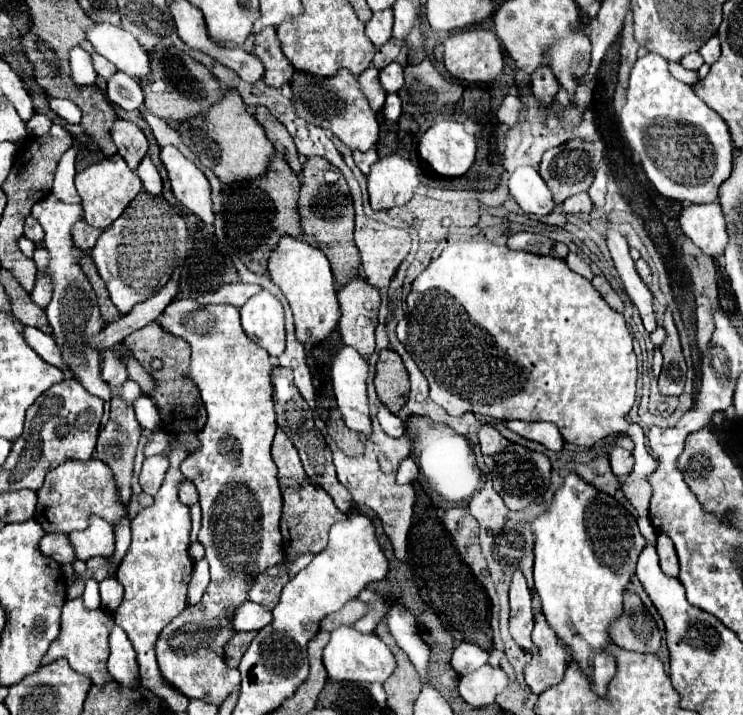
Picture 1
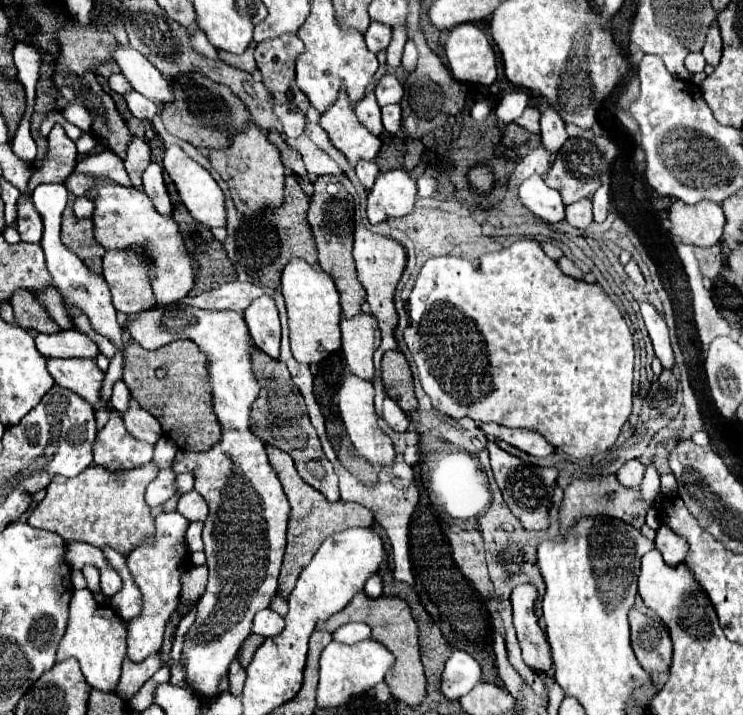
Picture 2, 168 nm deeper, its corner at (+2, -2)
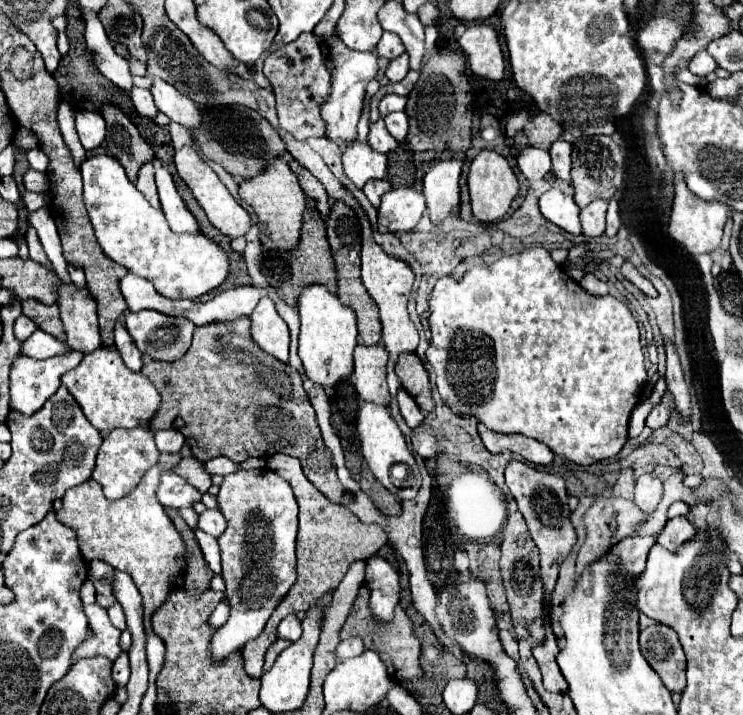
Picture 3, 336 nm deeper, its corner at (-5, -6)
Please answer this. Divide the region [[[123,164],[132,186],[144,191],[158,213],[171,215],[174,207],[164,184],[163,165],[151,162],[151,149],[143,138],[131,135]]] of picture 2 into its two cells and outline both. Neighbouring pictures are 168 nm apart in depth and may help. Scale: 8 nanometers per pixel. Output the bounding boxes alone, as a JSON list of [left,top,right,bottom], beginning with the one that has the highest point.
[[123,135,151,191],[142,162,174,215]]

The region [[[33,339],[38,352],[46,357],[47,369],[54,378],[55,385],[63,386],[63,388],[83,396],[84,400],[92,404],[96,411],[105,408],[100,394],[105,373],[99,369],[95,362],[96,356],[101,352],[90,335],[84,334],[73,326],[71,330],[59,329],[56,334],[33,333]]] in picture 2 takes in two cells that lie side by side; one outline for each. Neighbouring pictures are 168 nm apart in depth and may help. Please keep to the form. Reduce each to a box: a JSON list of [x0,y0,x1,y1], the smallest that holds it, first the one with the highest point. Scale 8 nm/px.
[[33,326,101,360],[46,357,105,411]]

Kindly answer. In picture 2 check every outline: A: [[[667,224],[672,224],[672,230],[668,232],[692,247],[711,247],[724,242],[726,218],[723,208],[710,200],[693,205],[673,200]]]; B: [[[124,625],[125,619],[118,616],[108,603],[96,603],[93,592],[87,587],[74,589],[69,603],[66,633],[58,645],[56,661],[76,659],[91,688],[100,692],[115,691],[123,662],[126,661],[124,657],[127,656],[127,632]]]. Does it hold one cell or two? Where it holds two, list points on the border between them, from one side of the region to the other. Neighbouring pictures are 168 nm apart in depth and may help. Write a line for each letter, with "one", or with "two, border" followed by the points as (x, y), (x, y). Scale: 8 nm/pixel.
A: one
B: one

